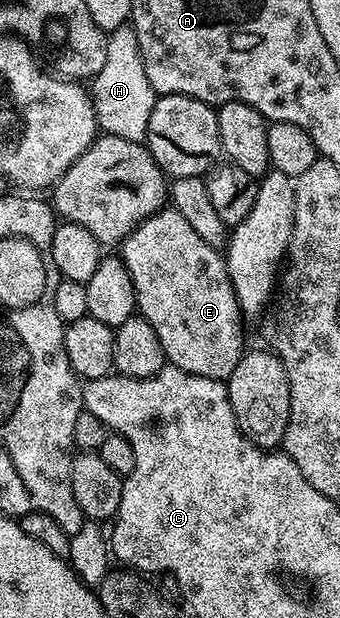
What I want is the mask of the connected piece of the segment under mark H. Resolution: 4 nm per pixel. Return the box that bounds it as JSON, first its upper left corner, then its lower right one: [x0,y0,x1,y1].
[92,27,156,143]

